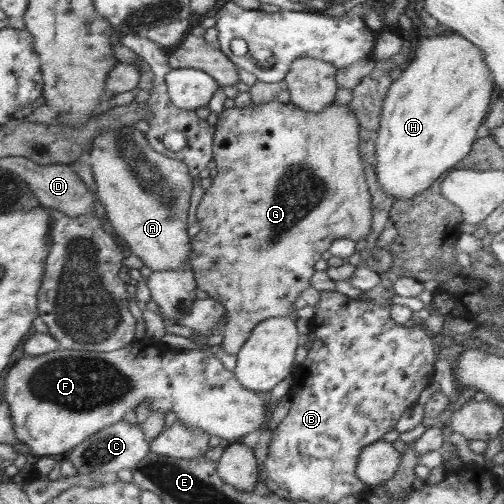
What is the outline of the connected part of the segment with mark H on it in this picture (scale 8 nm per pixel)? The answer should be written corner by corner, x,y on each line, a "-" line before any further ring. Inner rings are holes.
447,32
442,35
436,35
432,37
427,37
422,40
415,51
415,57
410,60
405,67
402,68
401,76
393,81
391,84
388,94
383,103
383,109
381,112
380,124
378,127
378,134
376,137
376,156
378,161
376,161
376,182
378,186
385,192
388,196
392,197
396,201
410,201
415,198
416,194
424,193
430,186
440,178
441,174
448,172
452,166
456,166
460,160
462,160
466,155
472,150
472,144
476,140
476,134
478,134
478,128
480,125
485,123
486,115
489,114
488,108
490,108
490,98
492,96
492,90
494,89
494,82
489,79
489,70
484,54
480,48
476,48
470,40
466,40
464,36
456,32

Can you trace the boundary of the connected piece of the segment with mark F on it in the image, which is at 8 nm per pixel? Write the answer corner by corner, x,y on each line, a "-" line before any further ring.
146,336
136,342
131,342
125,347
119,348
115,351
110,352
96,352
96,351
77,351
70,349
58,349
54,352
48,352
42,354
42,356
23,356
7,373
7,376
4,380
5,384
5,400
8,405
10,405
10,415
12,415
12,423
14,423
14,434
21,442
28,444
34,458
38,457
57,457
63,458
64,455
67,455
69,451
74,448
80,442
86,440
88,436
96,434
98,430
102,430
104,426
112,426
120,420
124,420
124,416
132,410
136,410
140,404
148,404
154,412
160,412
160,414
166,414
167,412
172,412
176,416
177,420
180,420
186,428
192,428
192,430
200,430
200,432
206,432
209,437
218,437
222,438
224,442
237,442
240,438
246,436
250,433
256,433
264,428
268,428
268,422
270,417
266,415
268,408
266,408
266,402
262,396
258,395
256,392
252,392
247,388
244,388
236,377
234,376
233,371
228,370
223,364
222,361
210,353
209,349
193,349
190,351
176,351
175,349
168,348
160,340
147,338

